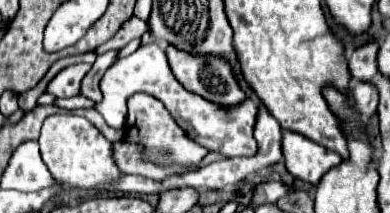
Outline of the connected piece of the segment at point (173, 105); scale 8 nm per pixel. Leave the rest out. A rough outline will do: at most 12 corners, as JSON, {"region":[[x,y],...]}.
{"region":[[155,41],[101,79],[95,109],[125,125],[129,95],[157,97],[195,143],[255,155],[259,105],[185,89]]}

